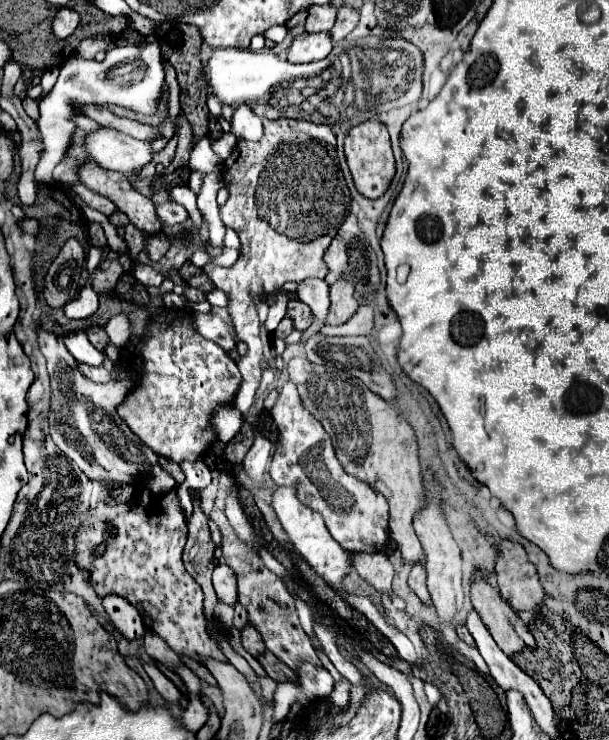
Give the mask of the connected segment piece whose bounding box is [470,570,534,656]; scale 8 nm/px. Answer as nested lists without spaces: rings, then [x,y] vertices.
[[[480,570],[474,572],[470,598],[474,610],[482,616],[492,638],[508,656],[520,652],[524,646],[534,648],[534,638],[528,632],[528,626],[500,596],[500,592],[484,576],[480,576]]]

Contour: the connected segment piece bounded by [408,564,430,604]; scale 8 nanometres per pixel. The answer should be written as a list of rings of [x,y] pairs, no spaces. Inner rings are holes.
[[[416,564],[416,566],[412,568],[408,584],[410,584],[410,588],[418,594],[418,598],[420,598],[422,602],[430,604],[430,594],[428,594],[428,590],[426,590],[426,570],[424,570],[422,564]]]

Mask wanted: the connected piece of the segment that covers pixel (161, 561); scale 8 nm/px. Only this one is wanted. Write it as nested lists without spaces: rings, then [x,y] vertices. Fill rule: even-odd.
[[[154,466],[144,482],[140,482],[140,502],[146,504],[148,510],[120,510],[120,504],[110,506],[100,502],[94,514],[90,514],[76,532],[76,564],[90,572],[90,580],[98,596],[124,596],[142,614],[146,614],[148,628],[162,636],[176,654],[184,654],[194,660],[200,656],[224,662],[226,656],[206,632],[202,590],[182,564],[188,526],[178,504],[174,478],[160,466]],[[106,524],[116,528],[114,540],[106,538]],[[102,542],[106,544],[106,552],[98,556],[96,548]]]

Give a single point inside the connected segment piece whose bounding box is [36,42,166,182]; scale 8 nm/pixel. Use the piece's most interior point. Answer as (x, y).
(81, 82)

